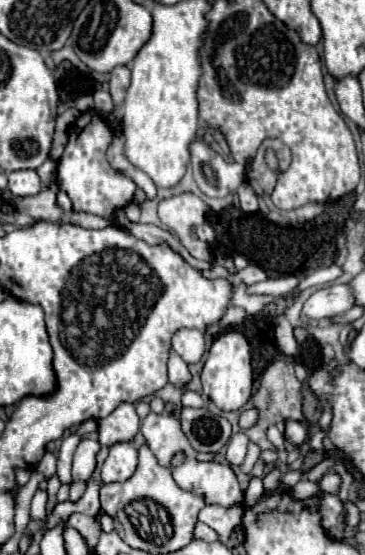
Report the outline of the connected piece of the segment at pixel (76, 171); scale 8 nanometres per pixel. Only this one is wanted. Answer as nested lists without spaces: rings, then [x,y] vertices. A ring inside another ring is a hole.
[[[94,111],[82,113],[68,129],[68,145],[60,157],[56,181],[58,187],[64,193],[68,193],[68,197],[72,199],[74,211],[86,211],[98,217],[110,217],[132,201],[136,185],[128,177],[116,173],[106,161],[106,149],[110,141],[112,141],[112,131]]]

